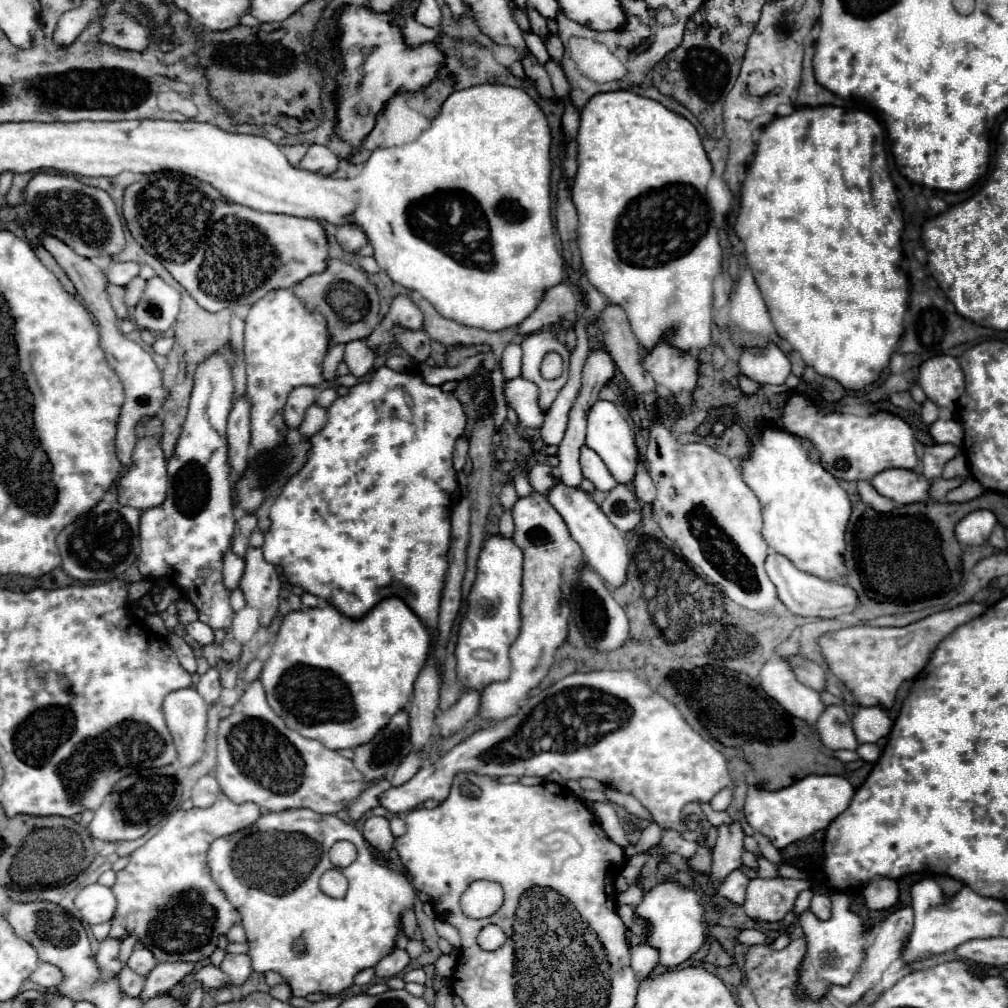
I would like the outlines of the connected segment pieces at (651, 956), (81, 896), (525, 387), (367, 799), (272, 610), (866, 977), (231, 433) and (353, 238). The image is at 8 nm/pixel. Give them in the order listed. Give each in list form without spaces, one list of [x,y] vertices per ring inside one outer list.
[[[646,943],[636,945],[630,949],[630,959],[632,959],[632,969],[638,979],[644,979],[650,975],[650,971],[658,965],[658,955],[654,947],[648,947]]]
[[[80,883],[82,891],[76,893],[74,905],[80,911],[82,919],[88,925],[98,925],[98,923],[106,923],[114,917],[116,911],[116,897],[112,893],[110,887],[104,887],[100,883]]]
[[[512,379],[504,389],[506,401],[518,413],[518,421],[524,427],[540,427],[542,425],[542,409],[538,405],[538,387],[528,379]]]
[[[380,779],[374,787],[366,789],[366,791],[350,805],[350,815],[352,815],[352,819],[360,819],[362,813],[378,807],[378,805],[380,805],[380,803],[378,803],[378,795],[380,795],[380,791],[386,791],[388,787],[390,787],[390,781],[388,781],[388,779]]]
[[[248,547],[246,553],[246,571],[240,581],[246,603],[260,611],[260,623],[268,625],[278,611],[278,593],[280,579],[276,567],[264,561],[260,547]]]
[[[902,907],[902,909],[896,909],[894,913],[890,913],[876,929],[872,929],[872,933],[870,933],[870,945],[866,949],[866,959],[864,959],[864,963],[862,963],[856,979],[848,987],[832,987],[830,989],[830,997],[838,999],[838,1001],[842,1001],[846,1005],[856,1003],[864,995],[864,991],[868,991],[882,977],[884,969],[888,969],[890,963],[894,963],[900,957],[902,947],[906,943],[906,937],[912,931],[912,921],[914,921],[912,909],[910,907]]]
[[[240,395],[228,417],[228,443],[230,443],[230,465],[240,475],[244,471],[250,451],[250,401]]]
[[[344,225],[336,231],[336,241],[346,253],[358,253],[366,245],[366,235],[356,225]]]

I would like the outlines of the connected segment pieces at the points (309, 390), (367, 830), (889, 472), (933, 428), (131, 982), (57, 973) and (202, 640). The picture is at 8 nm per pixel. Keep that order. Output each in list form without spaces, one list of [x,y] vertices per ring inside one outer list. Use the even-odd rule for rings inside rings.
[[[296,387],[284,405],[284,423],[288,429],[300,429],[300,423],[304,419],[306,409],[316,401],[316,389],[314,387]]]
[[[368,817],[364,821],[364,839],[382,855],[388,855],[394,843],[394,835],[390,831],[390,823],[386,817]]]
[[[886,469],[870,479],[870,485],[888,499],[894,499],[898,505],[928,501],[930,481],[924,475],[904,469]]]
[[[938,419],[930,425],[930,435],[936,443],[952,443],[952,445],[962,445],[964,431],[958,421],[954,419]]]
[[[124,967],[120,971],[120,987],[126,995],[132,995],[132,997],[138,997],[140,991],[144,989],[144,977],[134,973],[130,967]]]
[[[40,963],[40,967],[30,975],[30,979],[34,983],[50,989],[50,987],[58,987],[62,983],[64,975],[62,975],[62,971],[58,967],[54,967],[50,963]]]
[[[192,621],[186,625],[186,633],[200,645],[210,645],[214,641],[214,631],[200,621]]]

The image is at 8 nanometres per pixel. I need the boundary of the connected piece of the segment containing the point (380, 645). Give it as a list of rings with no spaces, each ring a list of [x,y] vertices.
[[[398,597],[380,601],[362,619],[348,619],[332,605],[324,609],[292,611],[282,619],[272,653],[262,669],[262,685],[270,707],[284,723],[302,737],[316,739],[328,749],[354,749],[370,743],[388,725],[392,715],[404,709],[412,697],[416,675],[424,667],[430,651],[428,629],[416,619],[412,609]]]

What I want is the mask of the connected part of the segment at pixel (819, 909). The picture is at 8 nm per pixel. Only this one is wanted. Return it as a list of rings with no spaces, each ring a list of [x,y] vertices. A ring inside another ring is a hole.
[[[814,893],[810,909],[812,909],[820,919],[828,919],[828,915],[830,915],[830,897],[828,897],[826,893]]]

